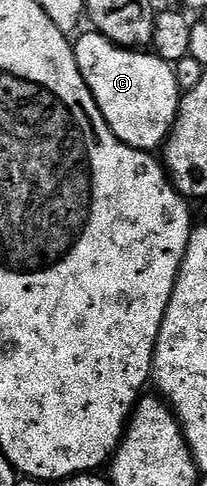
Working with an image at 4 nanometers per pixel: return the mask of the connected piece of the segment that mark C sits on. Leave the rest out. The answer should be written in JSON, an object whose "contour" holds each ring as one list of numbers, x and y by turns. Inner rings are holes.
{"contour":[[88,31,76,37,73,53,79,74,83,74,83,82,87,82,107,126,124,144,140,152,160,149,177,120,183,95,176,82,174,65,152,51,121,48,102,32]]}

